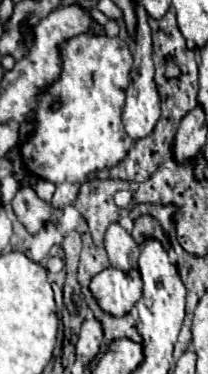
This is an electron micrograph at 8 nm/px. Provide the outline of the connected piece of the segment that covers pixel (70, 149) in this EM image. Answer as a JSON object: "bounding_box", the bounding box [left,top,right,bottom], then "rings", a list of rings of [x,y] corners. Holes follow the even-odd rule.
{"bounding_box":[22,33,134,209],"rings":[[[84,33],[68,39],[60,47],[60,55],[64,55],[64,71],[42,95],[36,107],[36,129],[22,143],[24,167],[56,185],[52,205],[58,209],[74,203],[80,185],[90,173],[118,165],[134,143],[122,123],[132,69],[128,45],[120,37]],[[54,101],[62,103],[58,111],[50,109]]]}

